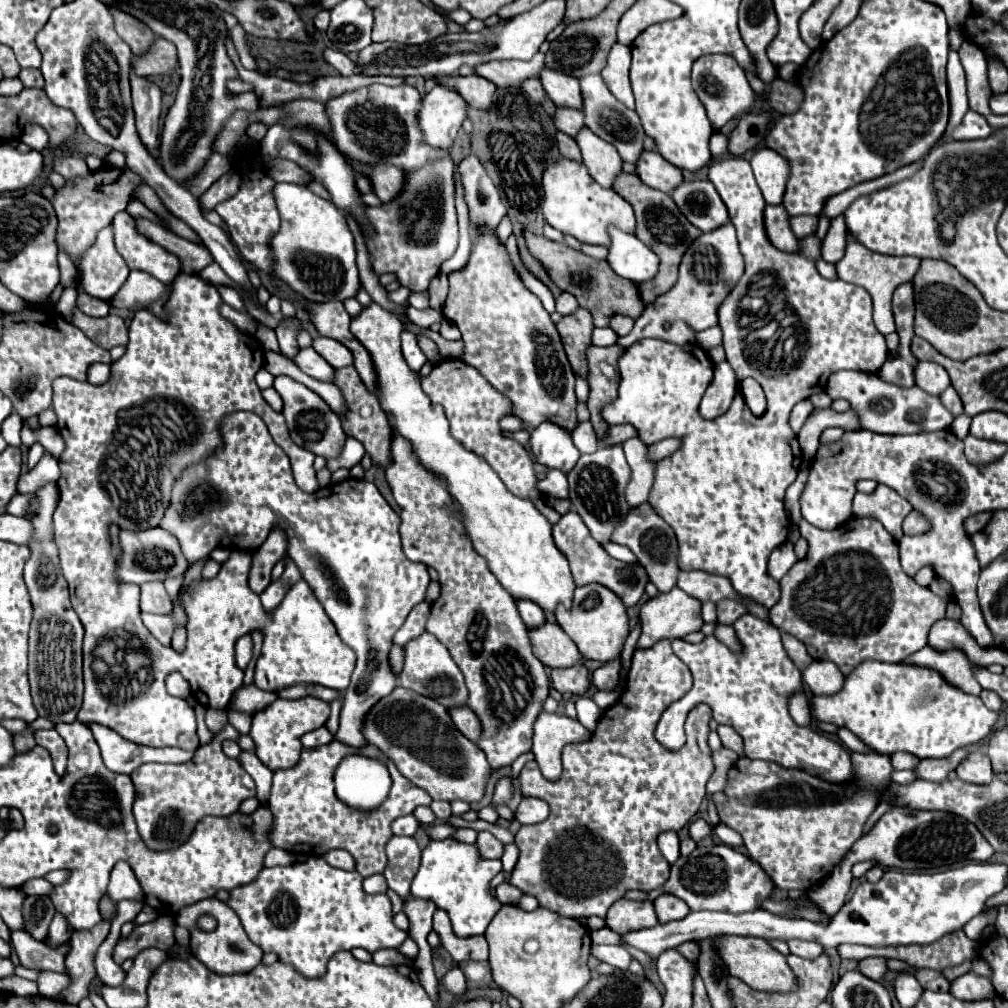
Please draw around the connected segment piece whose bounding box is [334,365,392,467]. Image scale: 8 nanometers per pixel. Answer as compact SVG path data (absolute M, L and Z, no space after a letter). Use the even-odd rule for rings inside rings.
M342 367L342 369L336 369L336 379L334 383L342 389L346 401L348 401L348 413L346 413L346 419L342 421L344 425L344 431L346 435L350 437L356 437L364 447L366 447L366 453L370 453L372 461L376 465L382 465L386 467L388 461L390 461L390 441L392 441L392 429L388 425L388 419L386 419L386 413L382 411L380 403L376 401L376 397L372 393L368 393L368 389L364 387L360 375L356 373L356 367Z

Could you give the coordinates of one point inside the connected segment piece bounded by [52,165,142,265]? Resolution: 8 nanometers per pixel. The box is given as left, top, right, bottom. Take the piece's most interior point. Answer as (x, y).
(83, 208)

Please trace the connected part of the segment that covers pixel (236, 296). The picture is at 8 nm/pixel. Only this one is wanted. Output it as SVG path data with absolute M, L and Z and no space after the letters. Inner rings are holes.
M216 285L216 289L220 291L220 297L222 297L224 303L228 303L232 309L248 315L248 311L244 309L244 301L242 301L242 297L240 297L240 293L238 293L236 289L228 289L228 287L224 287L224 285L222 285L222 287Z

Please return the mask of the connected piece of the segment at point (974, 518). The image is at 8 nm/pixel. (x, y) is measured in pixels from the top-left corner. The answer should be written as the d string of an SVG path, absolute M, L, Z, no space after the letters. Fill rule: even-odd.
M976 513L976 515L970 515L970 517L964 521L966 533L976 533L976 531L980 531L980 529L988 523L990 515L992 515L992 513Z

